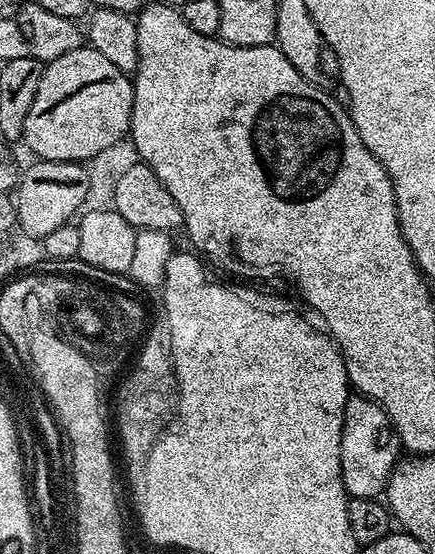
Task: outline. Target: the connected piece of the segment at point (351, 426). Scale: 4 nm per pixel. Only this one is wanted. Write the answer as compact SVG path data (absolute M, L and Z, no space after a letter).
M362 395L348 396L341 431L341 479L348 498L378 498L401 457L401 446L387 412Z

